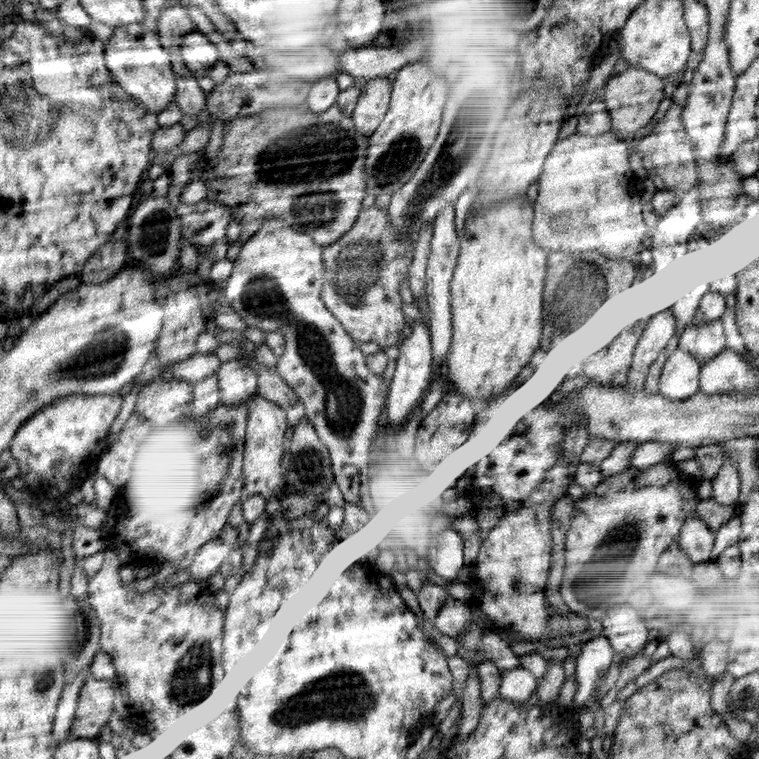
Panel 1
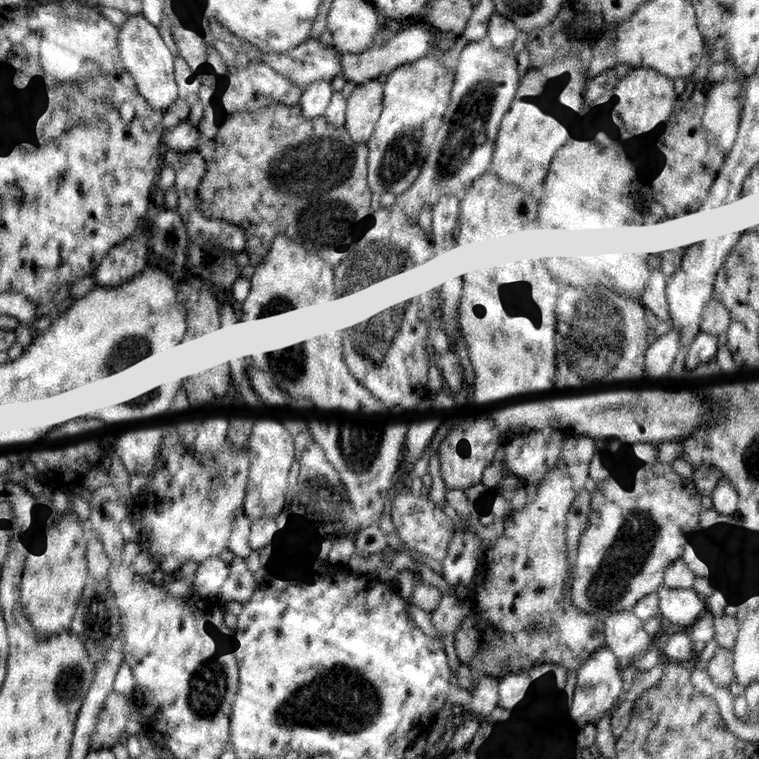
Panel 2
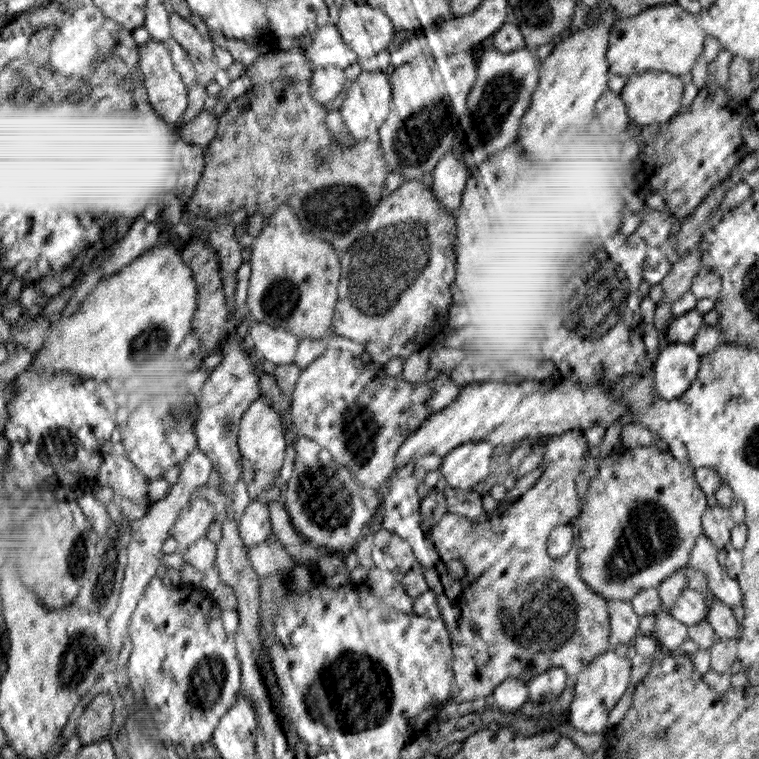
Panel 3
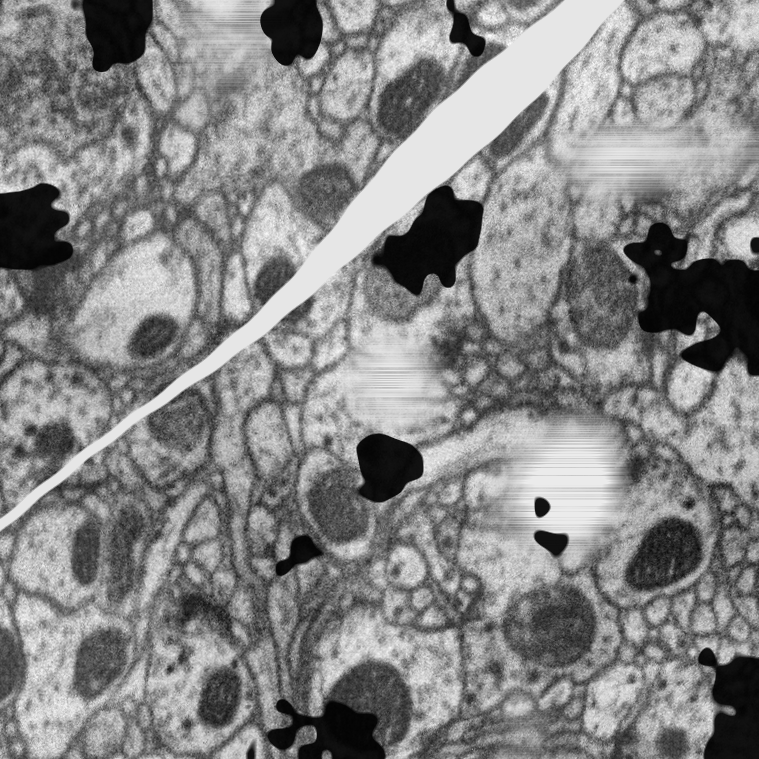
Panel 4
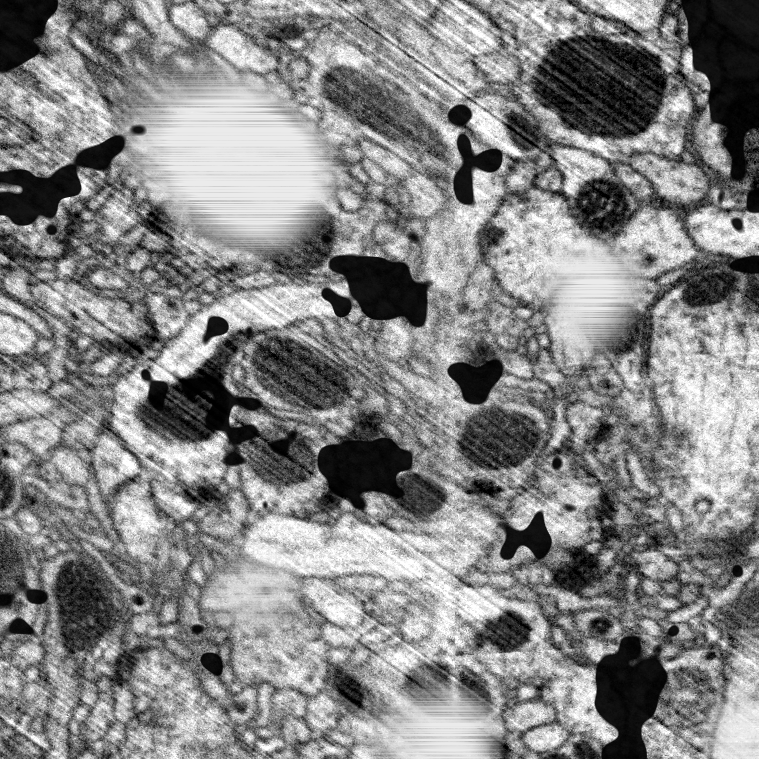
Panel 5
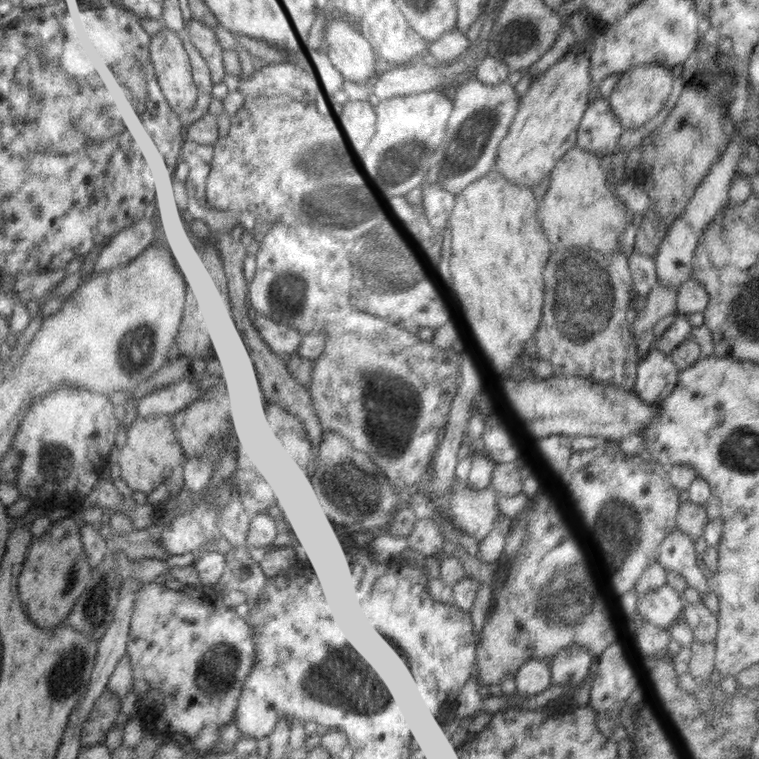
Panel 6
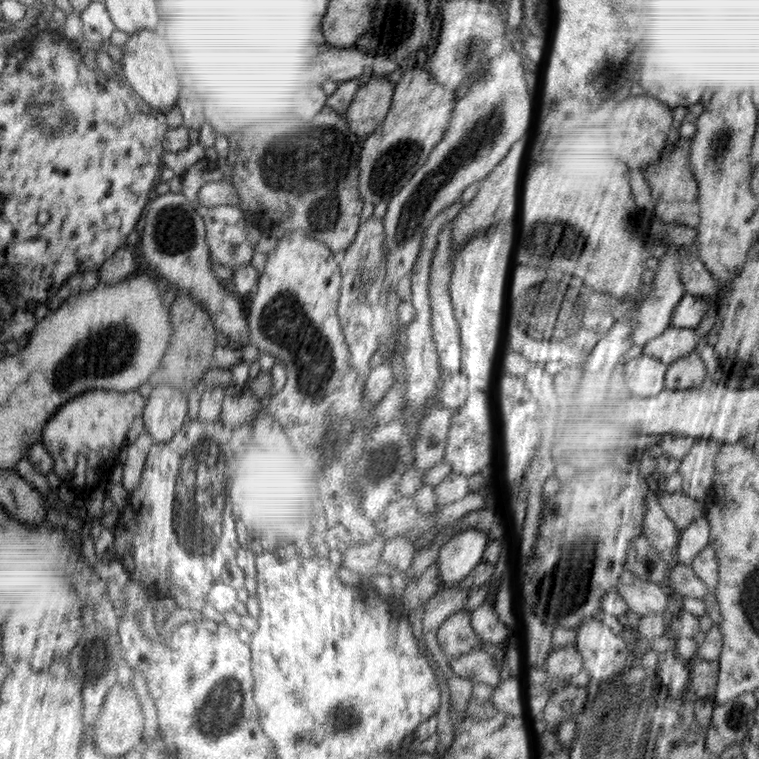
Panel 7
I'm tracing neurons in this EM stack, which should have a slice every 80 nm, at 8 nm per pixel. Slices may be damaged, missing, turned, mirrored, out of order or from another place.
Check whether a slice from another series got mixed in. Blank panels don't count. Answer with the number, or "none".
5

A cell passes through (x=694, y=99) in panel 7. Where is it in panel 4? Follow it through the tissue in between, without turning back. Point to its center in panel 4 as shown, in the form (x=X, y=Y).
(x=668, y=43)

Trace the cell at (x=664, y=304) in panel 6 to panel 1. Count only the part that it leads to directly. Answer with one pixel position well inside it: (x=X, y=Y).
(x=662, y=327)

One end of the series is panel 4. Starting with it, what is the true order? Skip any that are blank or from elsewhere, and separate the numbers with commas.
4, 3, 6, 2, 1, 7

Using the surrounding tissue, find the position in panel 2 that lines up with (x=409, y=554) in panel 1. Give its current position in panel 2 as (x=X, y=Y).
(x=416, y=559)

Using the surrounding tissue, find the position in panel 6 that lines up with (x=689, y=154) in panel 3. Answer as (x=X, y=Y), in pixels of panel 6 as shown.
(x=680, y=147)

